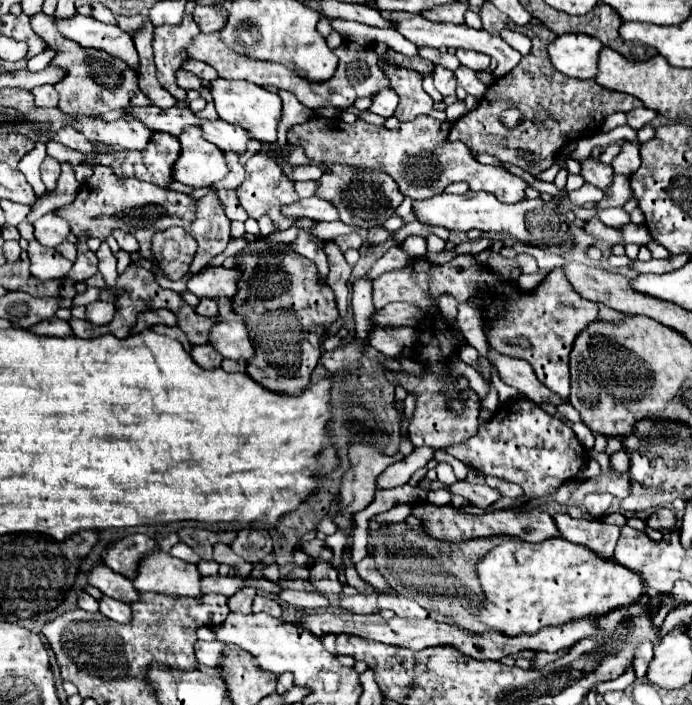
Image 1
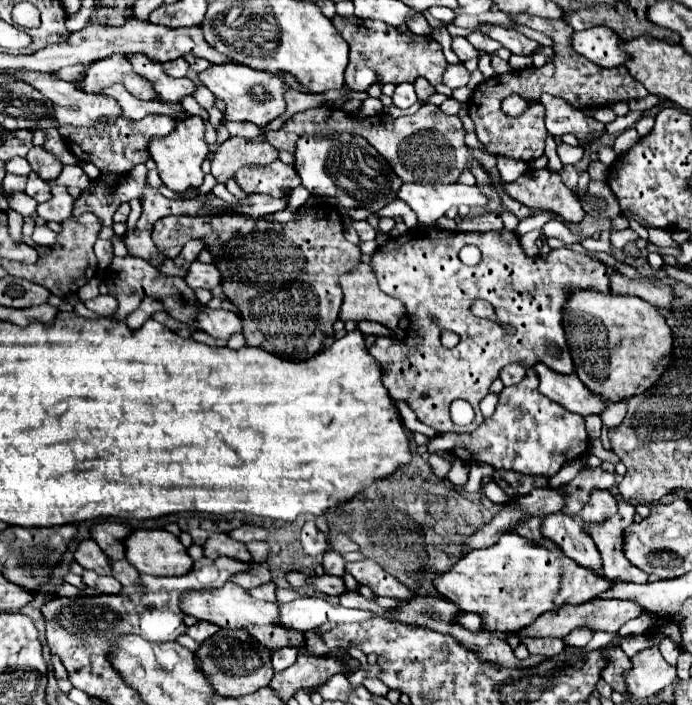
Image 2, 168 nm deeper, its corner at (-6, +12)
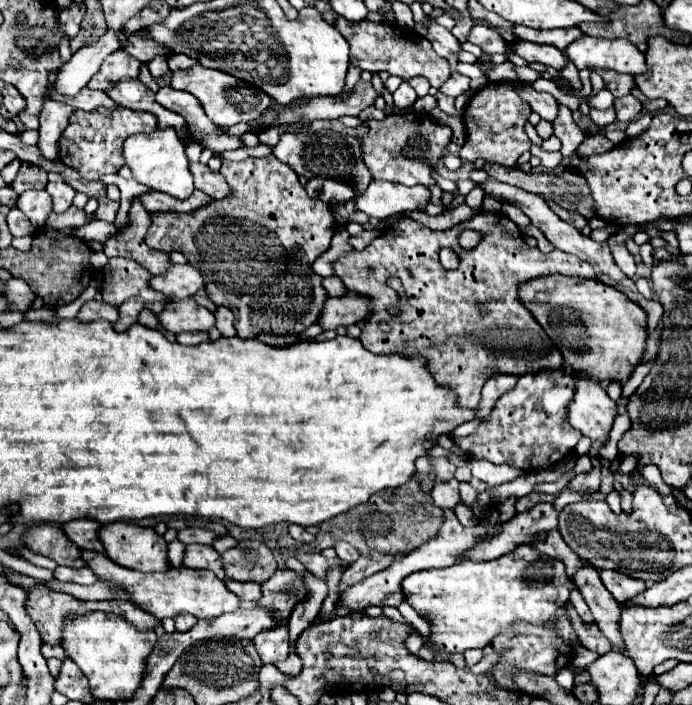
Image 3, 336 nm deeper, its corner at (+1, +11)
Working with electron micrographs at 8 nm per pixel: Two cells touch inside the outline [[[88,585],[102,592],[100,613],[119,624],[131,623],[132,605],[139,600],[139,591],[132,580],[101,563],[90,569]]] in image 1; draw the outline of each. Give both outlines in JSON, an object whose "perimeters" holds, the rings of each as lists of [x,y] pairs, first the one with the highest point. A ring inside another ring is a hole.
{"perimeters":[[[[101,563],[92,567],[88,573],[88,585],[102,592],[102,595],[118,602],[133,605],[139,600],[139,591],[136,590],[132,580]]],[[[102,595],[102,600],[99,601],[100,613],[107,618],[114,620],[119,624],[127,625],[132,619],[132,605],[127,605],[125,602],[118,602]]]]}

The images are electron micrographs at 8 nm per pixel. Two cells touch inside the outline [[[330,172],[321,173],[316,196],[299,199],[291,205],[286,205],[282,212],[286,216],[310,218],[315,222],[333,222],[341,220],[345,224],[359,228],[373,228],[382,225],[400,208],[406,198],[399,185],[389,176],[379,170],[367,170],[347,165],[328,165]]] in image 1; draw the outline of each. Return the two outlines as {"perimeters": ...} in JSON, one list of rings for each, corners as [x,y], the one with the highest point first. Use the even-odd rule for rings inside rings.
{"perimeters":[[[[328,165],[330,172],[321,173],[316,196],[333,202],[339,210],[339,220],[359,228],[373,228],[382,225],[400,208],[406,198],[399,185],[389,176],[379,170],[367,170],[347,165]]],[[[310,196],[306,199],[299,199],[291,205],[286,205],[282,212],[286,216],[298,217],[298,218],[310,218],[315,220],[315,222],[327,221],[333,222],[339,220],[339,210],[337,206],[330,202],[330,200],[325,200],[320,196]]]]}

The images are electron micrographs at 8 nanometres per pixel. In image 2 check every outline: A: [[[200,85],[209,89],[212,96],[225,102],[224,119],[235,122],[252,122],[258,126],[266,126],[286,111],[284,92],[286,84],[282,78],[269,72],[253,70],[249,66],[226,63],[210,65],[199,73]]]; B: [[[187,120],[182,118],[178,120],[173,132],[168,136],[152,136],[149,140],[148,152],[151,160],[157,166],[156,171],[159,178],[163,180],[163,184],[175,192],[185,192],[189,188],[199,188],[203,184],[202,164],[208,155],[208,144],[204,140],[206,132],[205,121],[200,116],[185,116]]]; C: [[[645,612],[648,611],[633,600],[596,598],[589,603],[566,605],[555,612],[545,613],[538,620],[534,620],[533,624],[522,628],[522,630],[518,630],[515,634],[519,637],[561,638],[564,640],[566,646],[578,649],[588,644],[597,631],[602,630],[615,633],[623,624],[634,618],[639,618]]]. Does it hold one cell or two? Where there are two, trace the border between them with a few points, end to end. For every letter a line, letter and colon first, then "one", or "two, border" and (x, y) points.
A: one
B: one
C: two, border (595, 632), (587, 625), (579, 625), (562, 638)

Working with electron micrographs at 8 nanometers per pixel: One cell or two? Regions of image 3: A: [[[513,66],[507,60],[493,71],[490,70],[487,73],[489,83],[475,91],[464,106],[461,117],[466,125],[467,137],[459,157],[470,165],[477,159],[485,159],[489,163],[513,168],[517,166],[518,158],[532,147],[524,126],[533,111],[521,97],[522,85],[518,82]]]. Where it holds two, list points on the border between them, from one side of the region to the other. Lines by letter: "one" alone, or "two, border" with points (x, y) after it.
A: two, border (517, 81), (515, 79), (506, 79), (489, 82)

